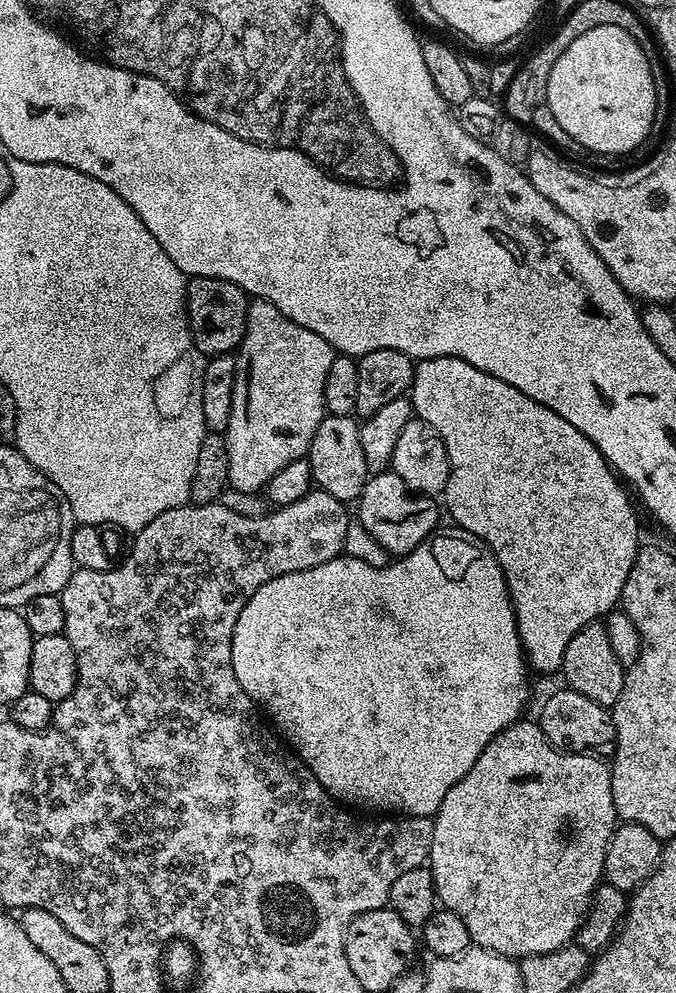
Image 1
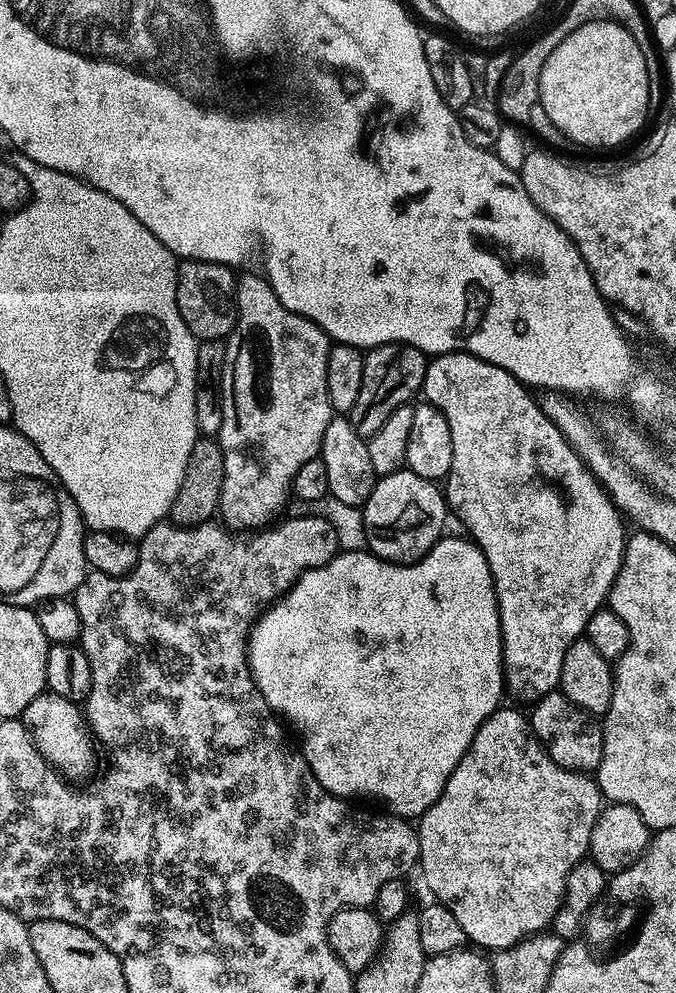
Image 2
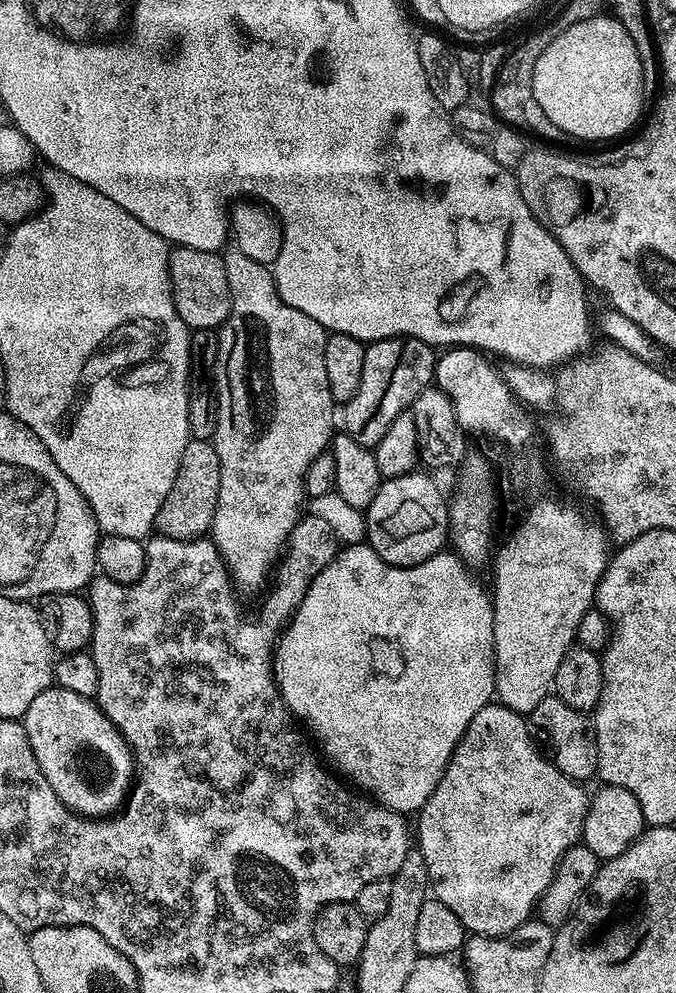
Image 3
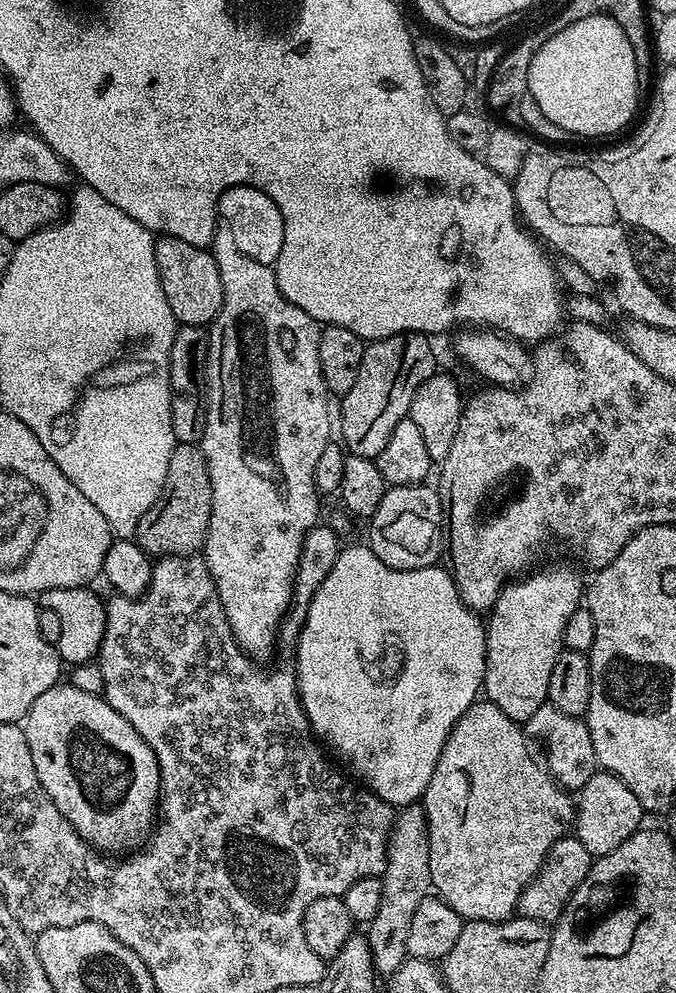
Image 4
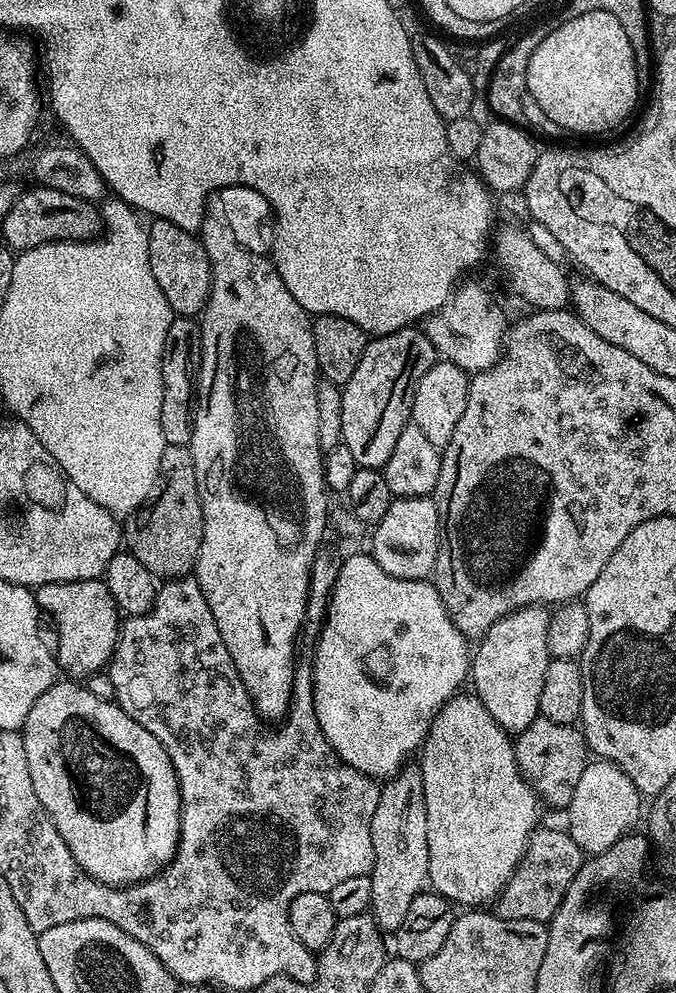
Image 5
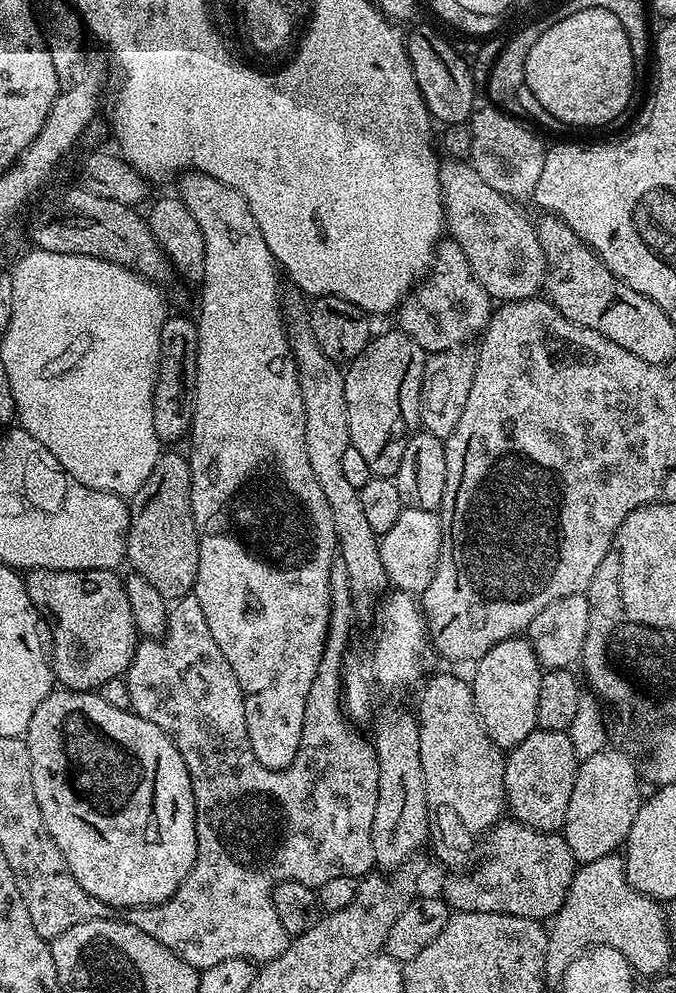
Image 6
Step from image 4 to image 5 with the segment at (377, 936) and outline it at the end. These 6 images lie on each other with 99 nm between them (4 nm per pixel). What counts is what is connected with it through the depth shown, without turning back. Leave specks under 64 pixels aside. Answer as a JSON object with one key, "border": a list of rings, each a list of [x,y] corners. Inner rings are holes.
{"border":[[[409,762],[381,787],[378,810],[370,826],[374,842],[372,863],[372,907],[370,914],[385,933],[394,934],[410,911],[410,902],[428,884],[426,846],[426,794],[419,767]]]}

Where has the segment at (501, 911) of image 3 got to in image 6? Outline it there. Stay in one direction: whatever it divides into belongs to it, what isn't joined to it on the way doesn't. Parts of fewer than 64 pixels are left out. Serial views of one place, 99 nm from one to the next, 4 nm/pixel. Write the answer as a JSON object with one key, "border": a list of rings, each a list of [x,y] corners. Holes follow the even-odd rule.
{"border":[[[460,676],[427,677],[420,696],[420,753],[422,754],[422,774],[426,782],[426,802],[428,803],[428,835],[432,852],[448,868],[460,870],[472,856],[476,848],[476,839],[480,835],[491,833],[492,827],[500,821],[506,812],[504,794],[505,753],[486,734],[482,722],[476,713],[472,686]]]}

